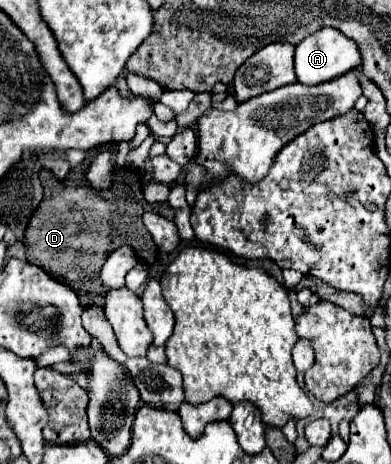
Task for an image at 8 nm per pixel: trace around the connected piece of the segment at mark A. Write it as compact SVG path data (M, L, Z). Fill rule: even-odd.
M331 27L311 33L295 47L295 73L297 73L297 81L303 85L319 85L319 83L337 79L339 75L345 75L357 69L359 65L361 65L361 55L357 45L341 31Z

